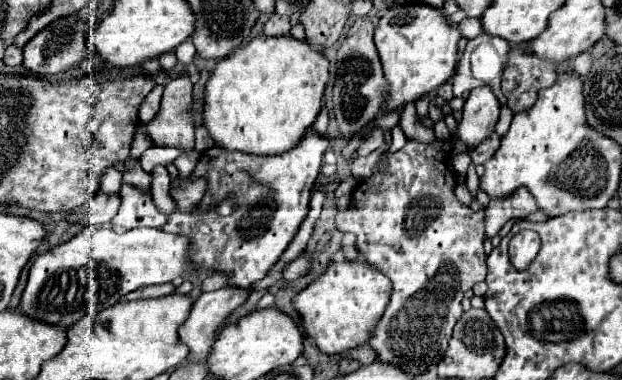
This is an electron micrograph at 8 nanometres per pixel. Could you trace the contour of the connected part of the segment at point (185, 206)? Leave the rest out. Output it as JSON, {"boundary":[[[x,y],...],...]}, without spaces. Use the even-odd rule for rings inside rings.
{"boundary":[[[183,178],[179,182],[173,182],[171,186],[171,196],[175,198],[181,212],[191,212],[191,208],[201,202],[205,192],[207,192],[205,178]]]}

